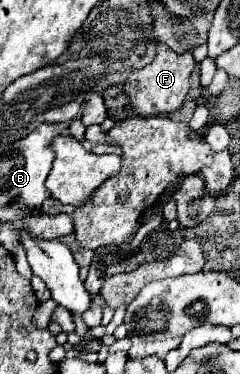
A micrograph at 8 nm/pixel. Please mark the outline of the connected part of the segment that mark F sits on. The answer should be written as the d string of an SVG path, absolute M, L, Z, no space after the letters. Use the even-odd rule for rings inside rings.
M157 42L153 62L141 70L131 72L125 82L125 94L129 98L133 112L137 116L161 116L161 114L171 114L179 110L189 92L189 76L193 66L195 66L195 60L191 52L175 54L171 48Z

